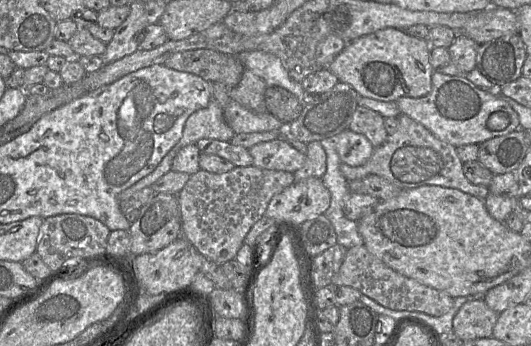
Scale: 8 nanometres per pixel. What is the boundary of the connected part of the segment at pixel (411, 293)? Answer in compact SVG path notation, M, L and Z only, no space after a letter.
M365 245L355 246L347 250L343 263L332 277L331 284L332 286L349 286L357 289L363 295L392 310L416 311L433 317L446 314L454 302L450 295L391 269L372 255Z

